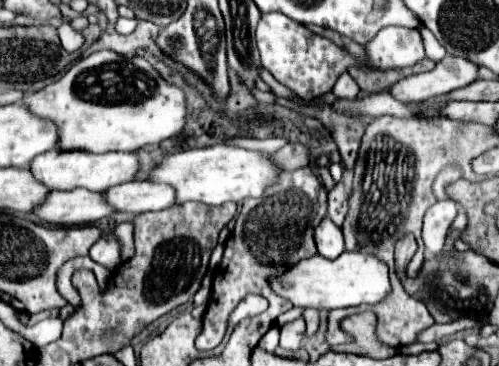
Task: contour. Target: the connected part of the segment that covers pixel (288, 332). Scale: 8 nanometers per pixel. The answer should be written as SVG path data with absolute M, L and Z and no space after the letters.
M296 318L294 322L280 326L280 346L286 350L298 350L302 346L304 332L306 332L306 324L302 318Z

